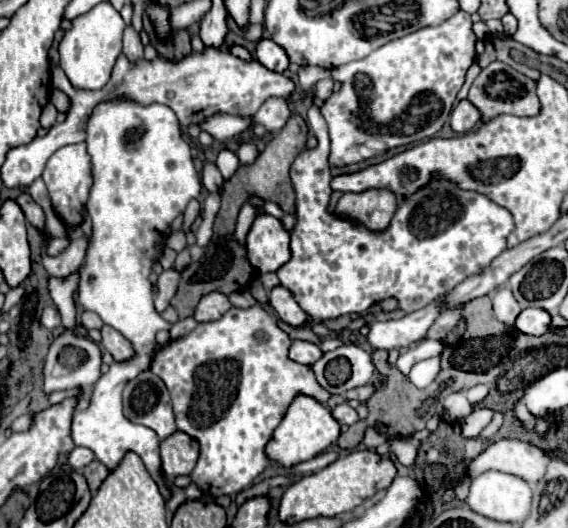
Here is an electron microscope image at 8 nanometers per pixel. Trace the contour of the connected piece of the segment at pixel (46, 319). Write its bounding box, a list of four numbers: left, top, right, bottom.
[41,307,61,329]

